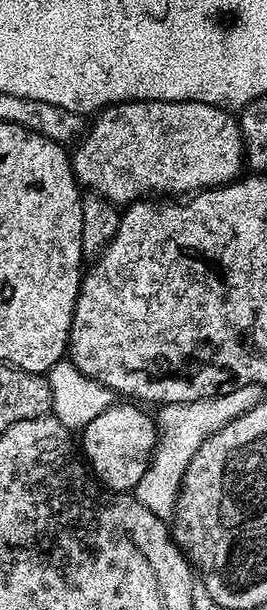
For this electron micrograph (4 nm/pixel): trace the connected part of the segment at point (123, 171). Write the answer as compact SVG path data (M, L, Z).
M136 99L132 103L116 103L112 107L103 107L97 112L95 123L89 124L88 130L83 134L80 142L73 148L72 162L74 164L74 177L83 188L89 189L95 195L103 195L115 205L129 205L143 197L174 197L177 191L182 193L197 193L208 187L220 187L223 183L233 183L239 178L244 167L244 144L242 141L242 128L239 120L234 119L229 110L214 107L210 103L197 103L196 101L160 101L159 99Z

